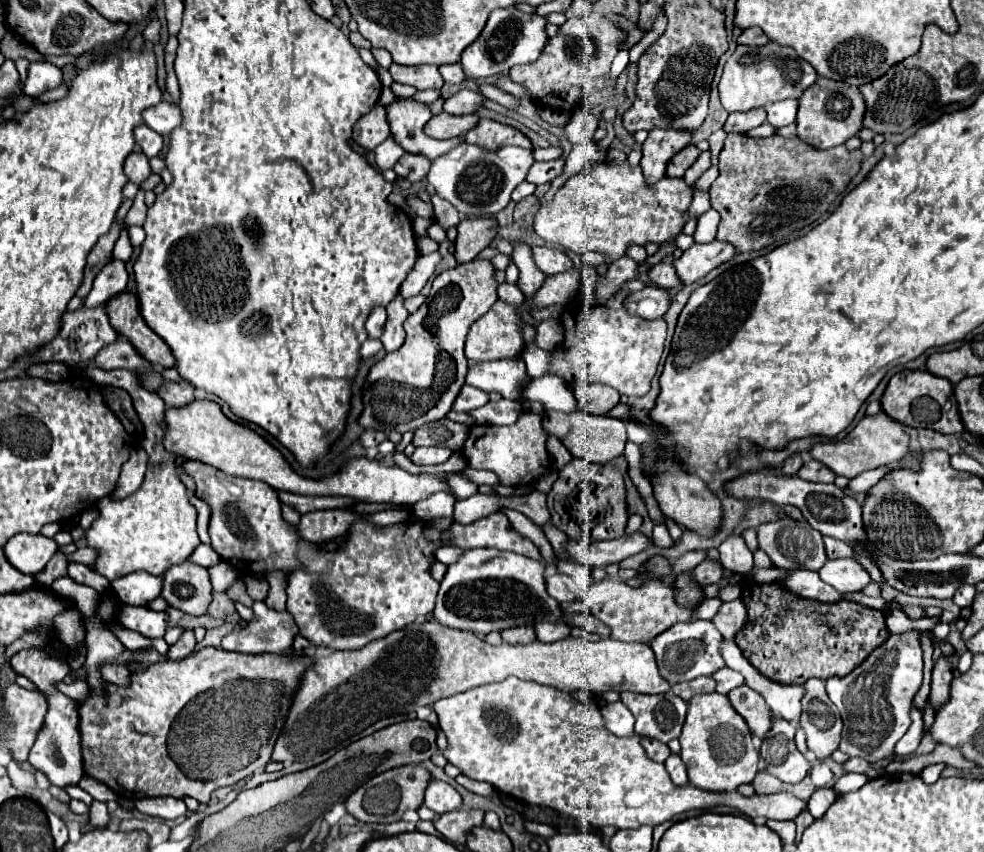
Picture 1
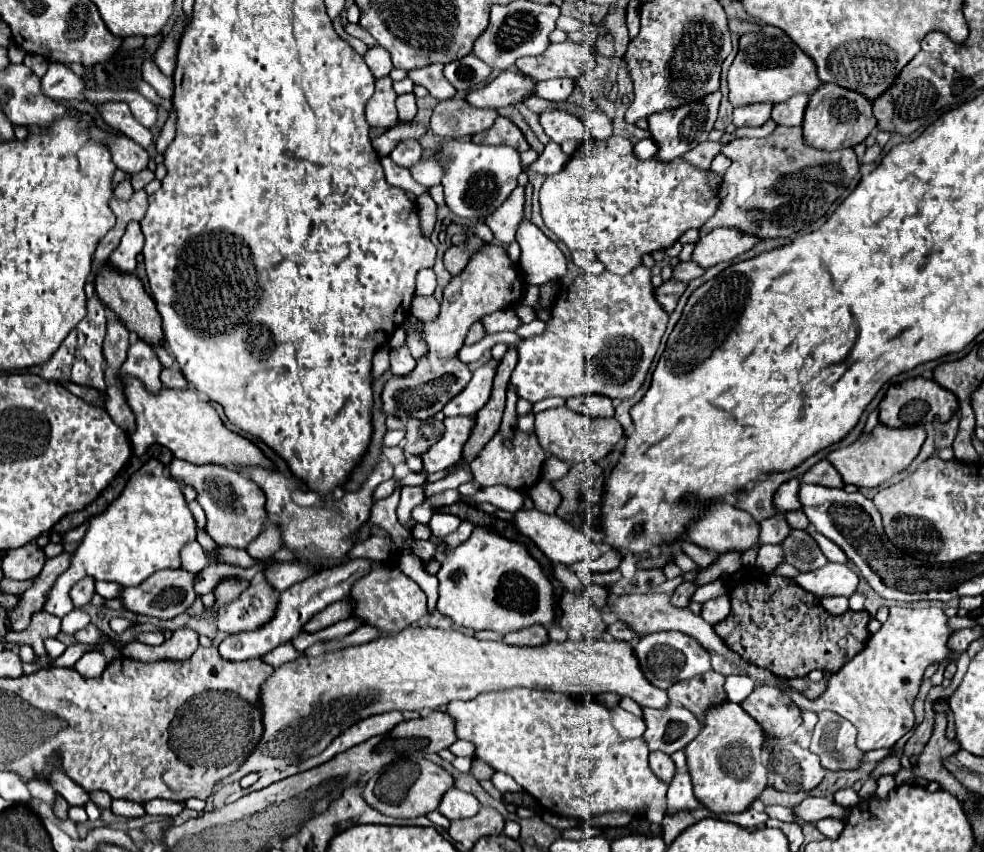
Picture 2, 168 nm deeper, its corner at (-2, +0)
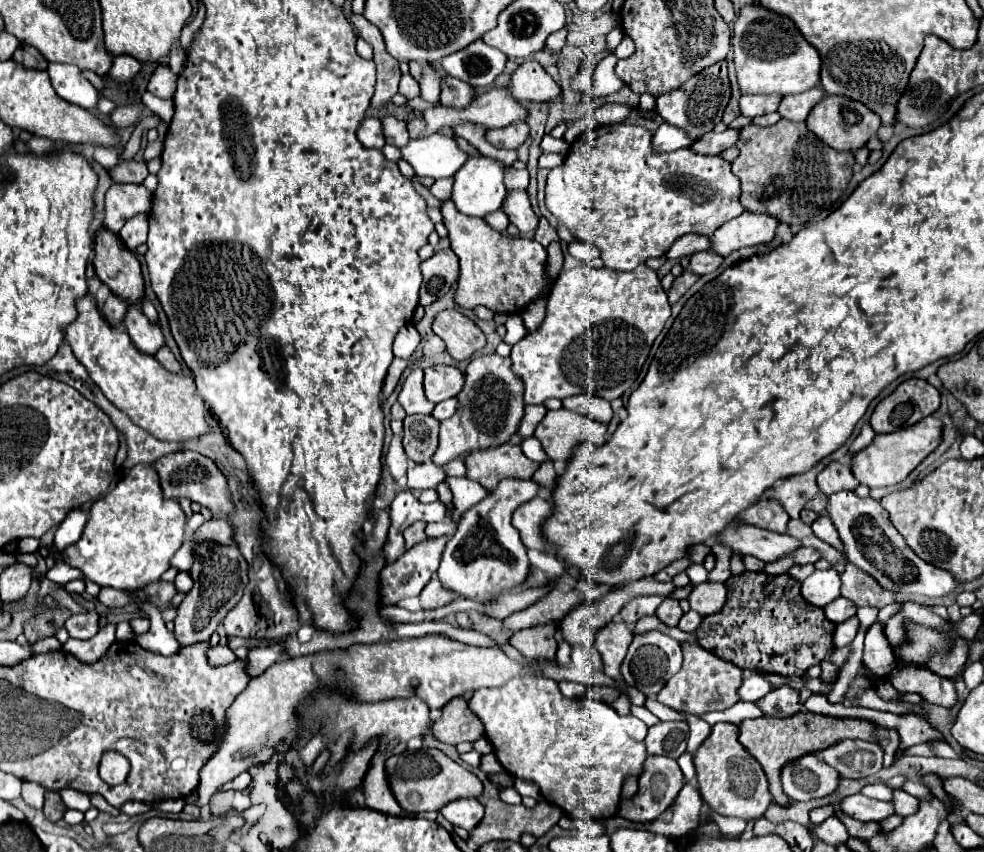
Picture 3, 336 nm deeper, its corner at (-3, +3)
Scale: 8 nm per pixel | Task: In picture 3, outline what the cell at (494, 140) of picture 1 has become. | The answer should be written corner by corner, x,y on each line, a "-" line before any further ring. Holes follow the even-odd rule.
516,122
506,128
498,128
498,130
488,130
488,134
486,134
486,138
492,146
512,148
512,150
516,150
526,140
526,136
528,136
526,122

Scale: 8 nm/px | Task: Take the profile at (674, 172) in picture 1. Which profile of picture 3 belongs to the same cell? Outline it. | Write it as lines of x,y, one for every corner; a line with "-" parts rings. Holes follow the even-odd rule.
728,128
728,130
722,132
722,134
708,132
708,134
704,134
702,138
698,138
690,148
692,148
696,154
716,156
716,154
720,154
722,150
734,146
734,144
738,142
738,136
740,136
740,130
732,130
732,128

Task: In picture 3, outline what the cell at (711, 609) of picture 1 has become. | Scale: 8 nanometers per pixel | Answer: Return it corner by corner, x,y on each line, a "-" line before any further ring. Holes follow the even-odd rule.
690,610
689,612
683,614
678,627
684,632
694,633
696,632
698,626
700,626
700,622
702,622
702,616
700,616
697,612

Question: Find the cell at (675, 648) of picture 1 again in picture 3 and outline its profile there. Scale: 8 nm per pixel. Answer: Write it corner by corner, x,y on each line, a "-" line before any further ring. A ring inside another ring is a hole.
650,630
634,636
628,654
622,662
622,676
628,686
638,688
644,696
656,696
662,690
662,686
668,682
668,678
680,670
680,666
682,666
680,644
658,630

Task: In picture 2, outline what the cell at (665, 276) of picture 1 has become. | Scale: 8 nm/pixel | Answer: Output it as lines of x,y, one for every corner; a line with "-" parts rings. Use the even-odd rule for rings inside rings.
693,261
679,263
677,267
673,267
673,279
683,281
683,283
689,283
689,281
693,281
695,277
699,277
699,275
703,275
703,273
705,273
705,271
703,271
699,265
695,265

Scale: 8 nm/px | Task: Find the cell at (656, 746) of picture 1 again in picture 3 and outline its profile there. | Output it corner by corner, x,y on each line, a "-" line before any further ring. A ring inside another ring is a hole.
648,756
644,762
644,774
640,774
638,786
640,786
638,792
620,804
618,816
632,820
632,822
652,822
668,806
672,806
672,802
676,800
676,794
684,786
684,776
682,776
682,770
680,770
676,760
666,758
666,756

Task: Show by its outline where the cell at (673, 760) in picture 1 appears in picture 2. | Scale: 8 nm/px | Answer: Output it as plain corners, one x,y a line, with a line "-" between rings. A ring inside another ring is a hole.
677,771
671,779
669,791
667,791
667,813
675,811
691,811
699,807
699,799
693,795
691,777
687,771

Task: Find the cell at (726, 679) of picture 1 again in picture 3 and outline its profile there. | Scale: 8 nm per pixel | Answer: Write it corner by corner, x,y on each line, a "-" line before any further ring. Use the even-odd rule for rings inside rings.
750,672
744,680
744,684
740,686
740,700
750,700
750,702
758,702
760,698
764,698
770,690
774,690
774,686
768,682
768,678
764,674
758,672

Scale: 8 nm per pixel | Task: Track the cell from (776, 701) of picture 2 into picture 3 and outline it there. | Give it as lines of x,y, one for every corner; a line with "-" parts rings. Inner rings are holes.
784,684
766,694
764,698
758,700
758,706
766,716
776,716
776,718
788,718
796,712
800,712
800,696
798,690

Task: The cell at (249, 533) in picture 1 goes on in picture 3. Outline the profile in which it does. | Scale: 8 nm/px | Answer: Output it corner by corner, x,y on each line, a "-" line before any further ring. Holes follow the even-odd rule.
180,450
180,452
166,454
164,458
158,458
152,466
158,472
164,498
178,500
178,496
186,496
188,500
198,502
200,506
210,508
212,512
218,512
222,516
228,516
228,512
232,510
232,502
230,502
230,494
228,494
228,480
210,458
206,458
198,452

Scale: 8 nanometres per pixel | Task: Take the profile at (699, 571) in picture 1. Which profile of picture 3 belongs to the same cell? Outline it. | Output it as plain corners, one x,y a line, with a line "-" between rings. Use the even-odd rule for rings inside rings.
666,598
658,610
656,610
656,616
662,624
666,626
678,626
678,620
682,618
682,608
680,608
680,602
678,600
672,600
672,598

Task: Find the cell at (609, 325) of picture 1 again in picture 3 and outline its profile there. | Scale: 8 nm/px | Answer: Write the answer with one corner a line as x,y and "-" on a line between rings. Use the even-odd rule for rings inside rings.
640,264
630,272
580,266
560,272
546,302
542,324
512,346
512,370
524,380
526,404
574,394
620,398
638,378
648,352
670,318
666,292
654,270

